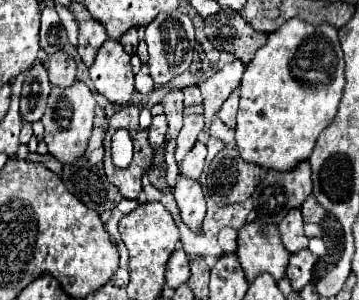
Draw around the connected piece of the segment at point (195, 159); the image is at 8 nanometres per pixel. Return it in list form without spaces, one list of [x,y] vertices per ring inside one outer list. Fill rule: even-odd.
[[[196,143],[190,153],[184,157],[182,165],[180,165],[180,173],[192,177],[192,179],[198,179],[200,173],[202,173],[202,167],[204,167],[204,161],[206,161],[206,145],[204,143]]]

